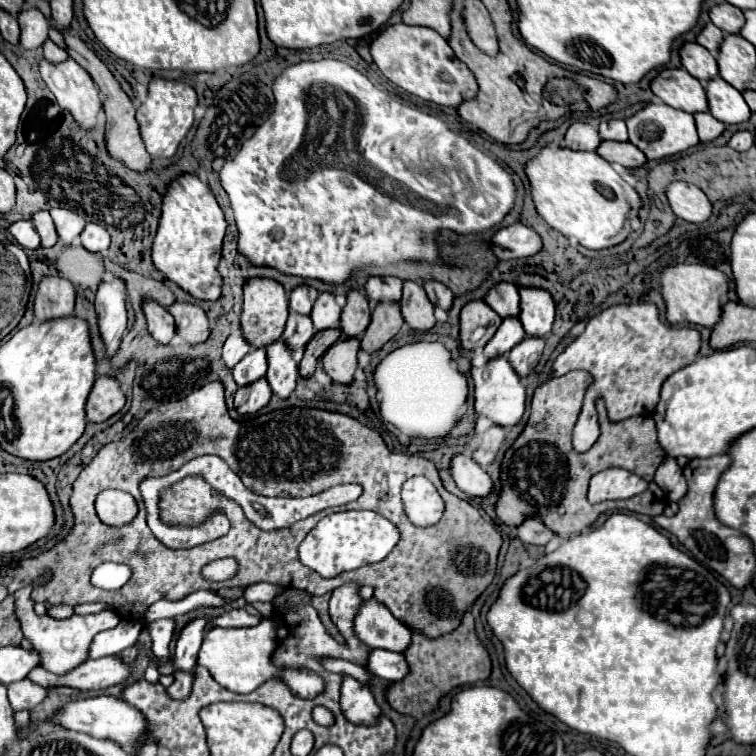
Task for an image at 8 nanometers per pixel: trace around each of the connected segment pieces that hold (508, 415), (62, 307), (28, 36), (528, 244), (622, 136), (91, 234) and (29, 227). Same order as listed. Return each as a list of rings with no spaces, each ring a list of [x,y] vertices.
[[[507,358],[491,360],[485,368],[471,368],[471,380],[475,384],[475,410],[481,416],[487,416],[495,426],[511,428],[521,422],[525,412],[525,386],[521,384],[521,378],[513,372]]]
[[[45,276],[35,294],[35,322],[73,314],[75,288],[61,276]]]
[[[23,8],[17,14],[17,20],[21,24],[21,46],[27,50],[43,46],[49,32],[47,18],[37,8]]]
[[[513,224],[507,228],[501,228],[495,236],[495,256],[499,260],[511,260],[511,258],[529,258],[543,250],[541,236],[525,224]]]
[[[609,120],[609,122],[603,122],[603,124],[599,126],[599,134],[601,134],[601,140],[629,142],[627,126],[625,126],[623,120]]]
[[[95,222],[87,224],[79,238],[81,238],[81,244],[83,244],[89,252],[97,252],[97,254],[105,254],[105,252],[109,250],[109,244],[111,244],[109,232],[107,232],[103,226],[95,224]]]
[[[19,220],[19,222],[13,222],[9,226],[9,232],[13,234],[13,238],[23,246],[23,248],[29,248],[29,250],[37,250],[39,248],[39,234],[35,232],[33,224],[29,220]]]

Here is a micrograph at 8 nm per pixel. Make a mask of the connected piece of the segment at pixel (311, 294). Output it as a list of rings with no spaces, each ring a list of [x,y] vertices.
[[[299,286],[291,292],[291,298],[289,298],[289,308],[291,312],[297,312],[297,314],[311,314],[311,308],[313,308],[313,302],[317,298],[317,290],[311,288],[311,286]]]

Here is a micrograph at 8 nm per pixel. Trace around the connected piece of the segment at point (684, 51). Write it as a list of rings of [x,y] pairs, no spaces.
[[[685,44],[681,48],[681,62],[685,70],[703,84],[719,76],[719,66],[715,56],[699,44]]]

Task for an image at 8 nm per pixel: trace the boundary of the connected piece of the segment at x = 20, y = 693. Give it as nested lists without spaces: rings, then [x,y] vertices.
[[[27,678],[21,680],[21,682],[9,684],[9,702],[17,710],[25,710],[25,708],[37,706],[45,698],[45,694],[47,692],[43,688],[37,688],[37,684],[33,684]]]

